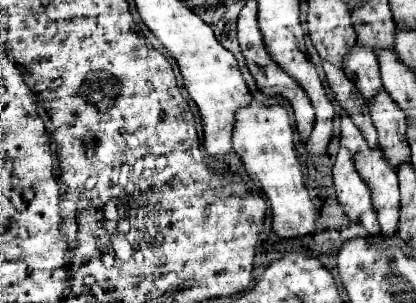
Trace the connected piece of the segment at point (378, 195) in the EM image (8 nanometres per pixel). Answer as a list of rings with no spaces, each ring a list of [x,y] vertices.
[[[342,116],[342,134],[340,134],[340,144],[348,150],[352,150],[352,158],[356,160],[356,170],[360,172],[360,176],[364,176],[370,192],[372,192],[372,206],[376,208],[378,214],[378,222],[380,222],[380,234],[382,236],[392,236],[396,232],[398,226],[398,212],[400,212],[400,194],[398,194],[398,176],[396,170],[390,168],[388,160],[384,158],[382,150],[376,148],[372,150],[364,136],[360,136],[360,130],[354,126],[354,122],[350,120],[350,116]]]

